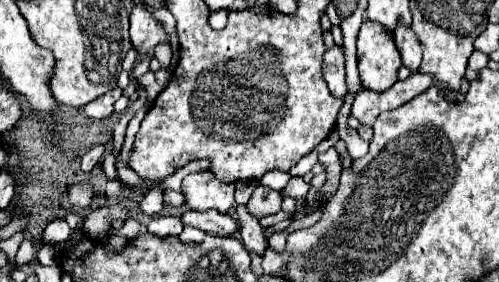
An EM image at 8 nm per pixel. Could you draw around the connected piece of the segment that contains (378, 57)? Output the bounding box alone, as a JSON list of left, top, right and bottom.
[357,21,401,91]

